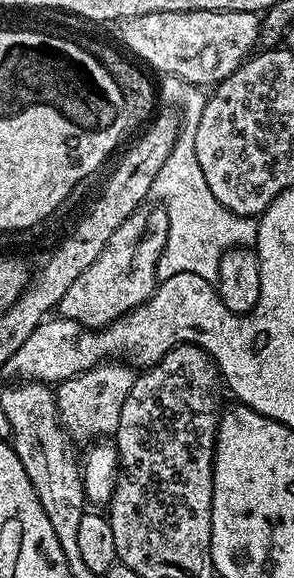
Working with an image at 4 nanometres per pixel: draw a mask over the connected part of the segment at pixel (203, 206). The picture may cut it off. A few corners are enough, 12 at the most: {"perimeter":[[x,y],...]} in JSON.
{"perimeter":[[178,81],[186,110],[152,183],[166,208],[158,276],[218,280],[229,249],[250,247],[258,221],[225,209],[196,159],[204,104]]}

